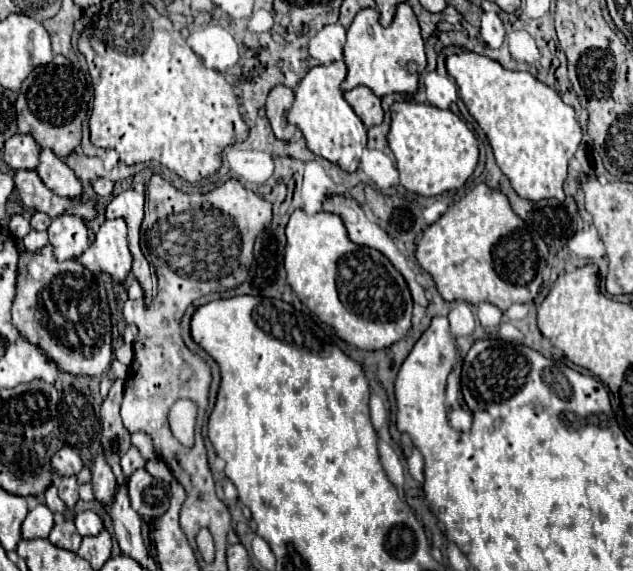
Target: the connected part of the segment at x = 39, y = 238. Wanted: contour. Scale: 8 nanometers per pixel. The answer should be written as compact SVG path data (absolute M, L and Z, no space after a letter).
M32 230L28 236L24 236L22 244L24 244L26 252L36 252L36 250L40 250L40 248L44 248L48 244L48 234Z

